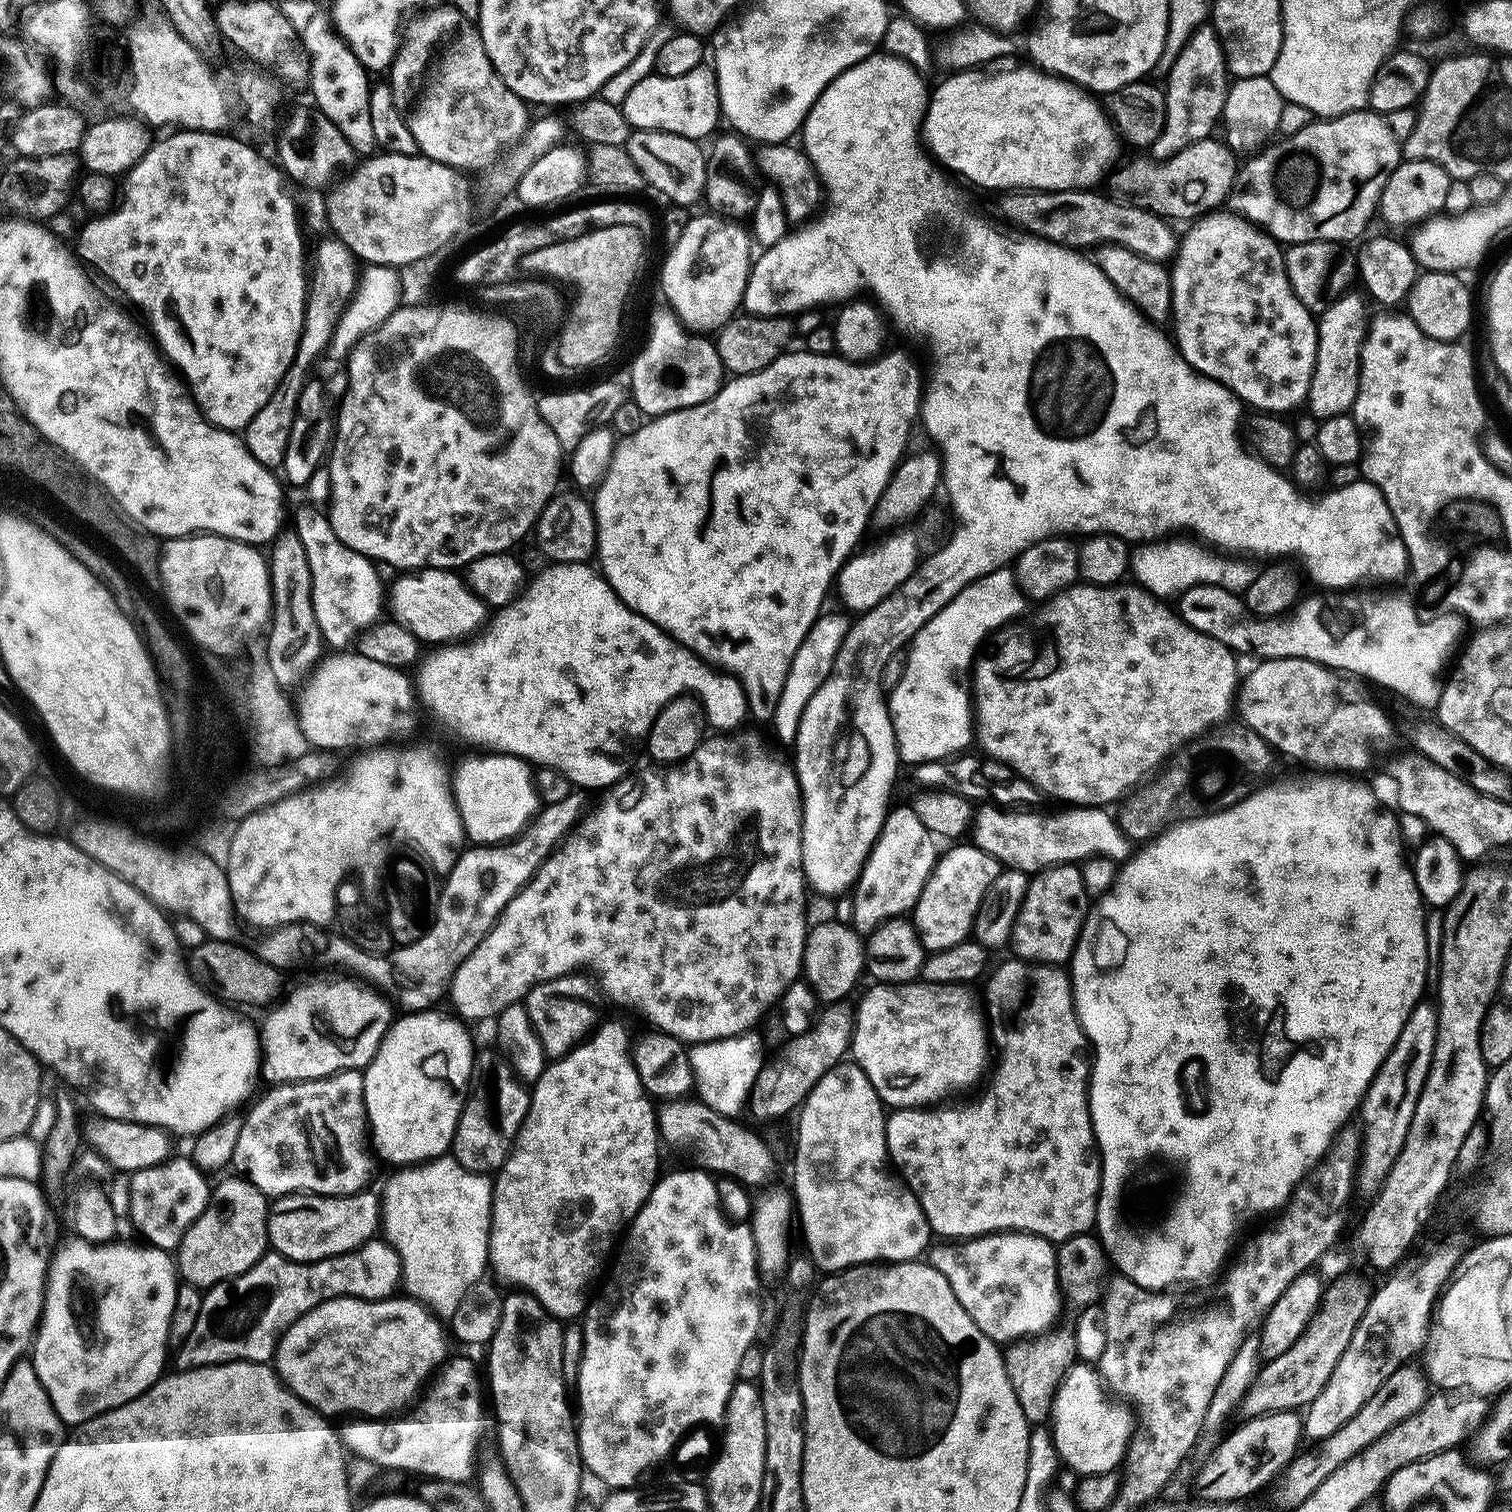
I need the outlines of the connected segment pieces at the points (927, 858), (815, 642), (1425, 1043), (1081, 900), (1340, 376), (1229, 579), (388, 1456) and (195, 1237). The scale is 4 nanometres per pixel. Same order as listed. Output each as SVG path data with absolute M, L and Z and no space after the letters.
M910 806L893 807L884 818L880 836L873 845L863 872L854 885L856 897L852 900L851 927L857 933L867 934L883 920L892 920L911 913L916 900L922 894L924 883L932 873L938 859L937 841L932 833L922 826L918 814Z
M843 611L827 612L816 617L806 638L802 638L802 646L798 646L798 654L794 654L794 662L790 662L790 674L786 674L786 686L782 686L782 694L776 696L776 708L770 714L777 736L788 746L795 745L796 731L806 710L806 702L814 698L814 690L818 690L818 686L822 686L822 682L826 682L826 678L832 673L832 667L838 658L838 650L850 627L850 620L843 616L845 615Z
M1421 1002L1408 1016L1407 1022L1396 1039L1396 1045L1388 1051L1388 1057L1376 1071L1376 1077L1368 1087L1367 1094L1358 1109L1358 1120L1364 1123L1360 1141L1360 1157L1354 1179L1354 1188L1367 1198L1375 1198L1380 1193L1384 1179L1390 1174L1402 1146L1406 1142L1406 1134L1410 1130L1410 1122L1414 1118L1414 1106L1418 1106L1418 1098L1422 1094L1422 1086L1428 1077L1434 1054L1436 1041L1436 1008Z
M1056 864L1035 873L1028 881L1018 918L1012 927L1010 948L1022 961L1033 965L1064 966L1071 961L1076 939L1090 911L1090 897L1076 864Z
M1352 295L1335 297L1318 316L1316 361L1306 401L1306 408L1309 408L1316 418L1338 416L1347 413L1352 406L1348 400L1348 376L1344 374L1344 370L1350 374L1354 372L1354 366L1360 366L1360 347L1364 344L1366 335L1364 304Z
M1160 538L1155 542L1145 543L1131 553L1130 572L1135 583L1147 589L1154 596L1161 598L1175 597L1188 588L1199 584L1217 584L1219 588L1239 593L1248 588L1258 577L1257 569L1243 564L1240 560L1227 560L1224 556L1215 556L1203 548L1203 543L1195 544L1192 540L1176 540L1180 538Z
M456 1360L450 1364L443 1369L444 1377L429 1390L428 1397L415 1405L415 1411L428 1412L428 1416L420 1416L416 1424L392 1422L392 1428L384 1428L384 1418L352 1418L349 1419L352 1420L349 1424L339 1425L338 1435L341 1445L353 1457L372 1460L380 1470L401 1468L404 1472L417 1472L421 1478L467 1481L473 1475L474 1461L478 1456L476 1442L480 1438L480 1388L476 1385L476 1376L472 1373L470 1361Z
M232 1174L229 1180L222 1181L217 1188L215 1185L202 1214L186 1230L180 1247L175 1249L174 1263L179 1279L183 1283L207 1290L234 1279L238 1274L246 1274L246 1270L250 1270L250 1266L257 1264L264 1253L269 1251L269 1207L269 1197L243 1175Z

